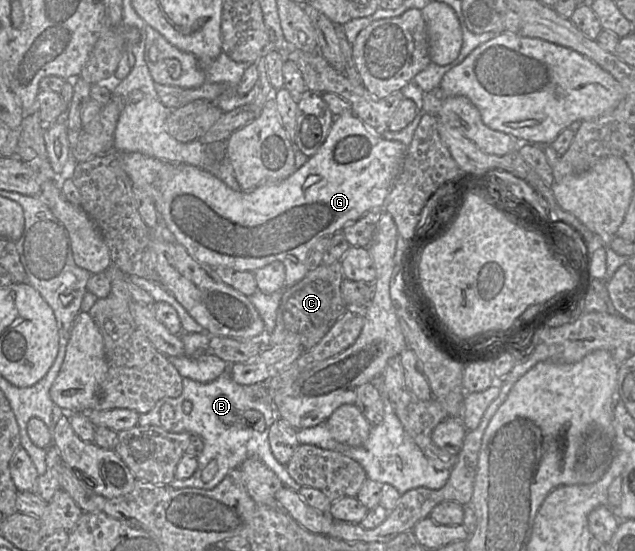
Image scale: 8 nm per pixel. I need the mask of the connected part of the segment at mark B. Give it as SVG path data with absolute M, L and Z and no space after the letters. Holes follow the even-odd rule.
M227 373L216 380L202 383L183 378L183 391L177 398L160 400L147 413L141 414L138 426L161 425L170 432L187 432L200 436L204 442L203 451L197 456L198 468L188 479L174 479L169 483L174 488L215 488L232 469L238 468L245 460L256 458L270 468L281 480L283 486L298 490L305 487L297 484L288 473L286 466L273 456L268 440L269 426L280 418L274 400L267 401L268 387L262 382L250 385L236 383ZM257 410L265 419L251 427L244 418L244 412Z

